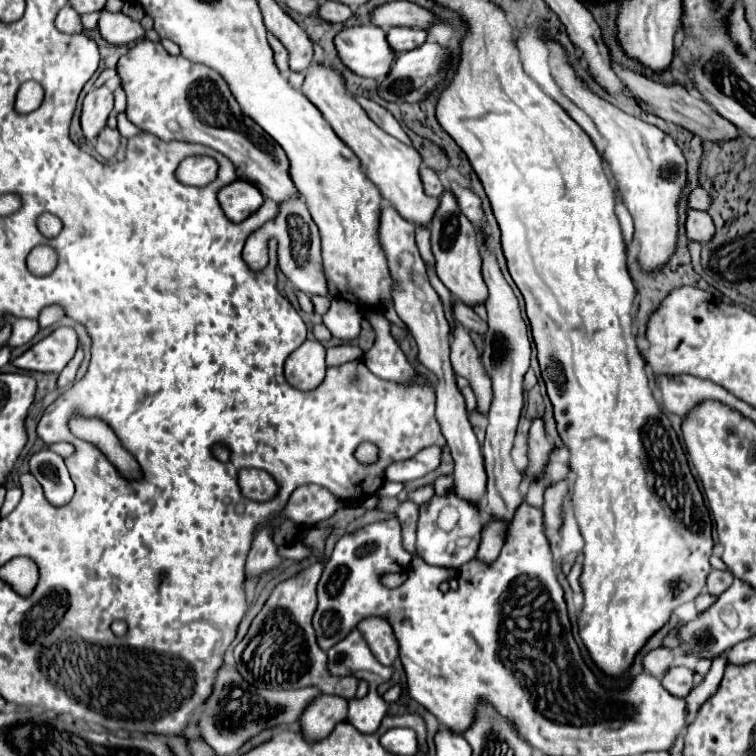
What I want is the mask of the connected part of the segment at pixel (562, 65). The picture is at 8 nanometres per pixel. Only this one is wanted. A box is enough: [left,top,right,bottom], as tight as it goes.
[547,40,685,268]

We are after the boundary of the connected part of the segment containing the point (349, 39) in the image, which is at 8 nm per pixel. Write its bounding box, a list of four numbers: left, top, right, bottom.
[335,24,397,80]

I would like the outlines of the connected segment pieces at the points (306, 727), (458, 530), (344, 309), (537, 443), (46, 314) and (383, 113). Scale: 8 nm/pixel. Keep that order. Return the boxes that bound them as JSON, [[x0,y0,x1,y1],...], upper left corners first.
[[301,694,347,740],[417,488,493,568],[323,298,363,340],[525,420,553,478],[39,304,65,328],[355,98,411,146]]

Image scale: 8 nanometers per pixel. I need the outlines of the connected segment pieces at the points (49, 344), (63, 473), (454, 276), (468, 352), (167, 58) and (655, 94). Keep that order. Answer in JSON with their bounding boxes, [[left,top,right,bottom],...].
[[13,326,77,374],[29,450,75,506],[429,188,487,306],[451,322,491,412],[117,38,301,204],[611,58,739,142]]

